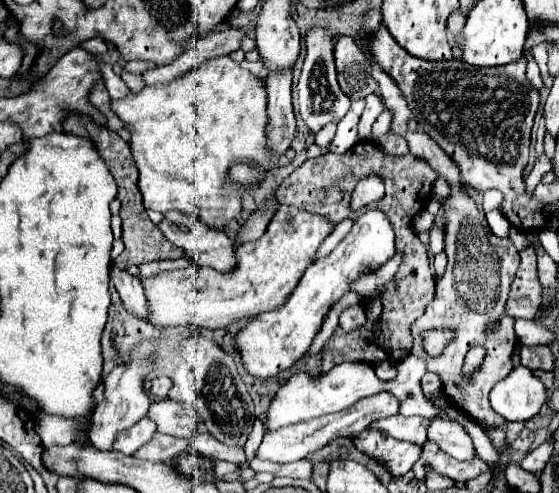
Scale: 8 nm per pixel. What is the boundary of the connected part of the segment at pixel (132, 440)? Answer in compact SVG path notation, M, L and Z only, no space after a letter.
M143 417L141 421L137 421L133 427L121 431L117 435L117 441L115 441L115 449L125 453L125 455L133 455L139 447L143 447L151 437L153 433L157 431L157 425L149 419L149 417Z

